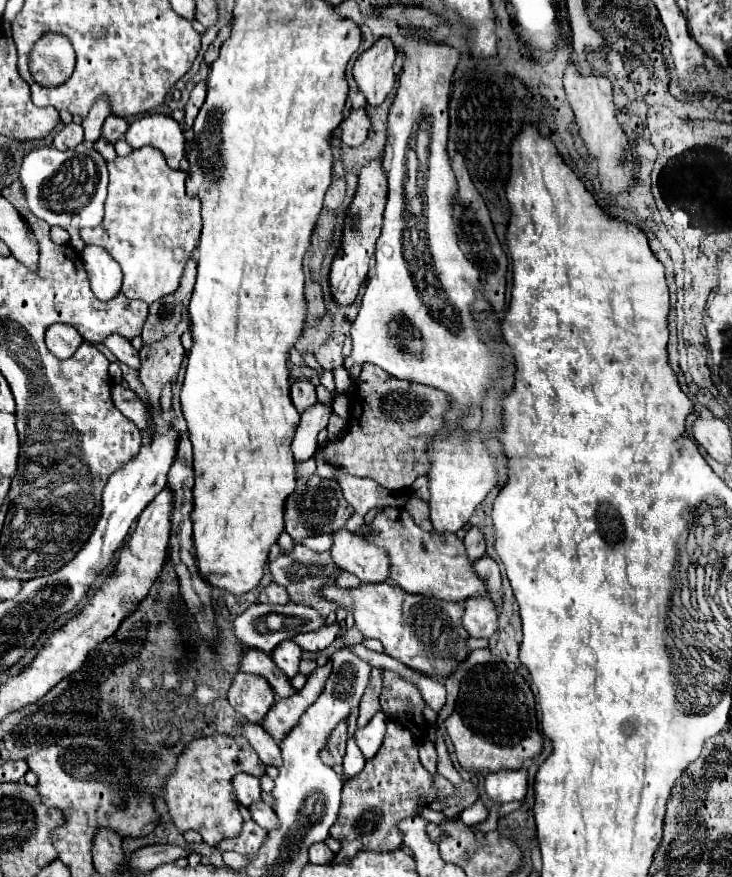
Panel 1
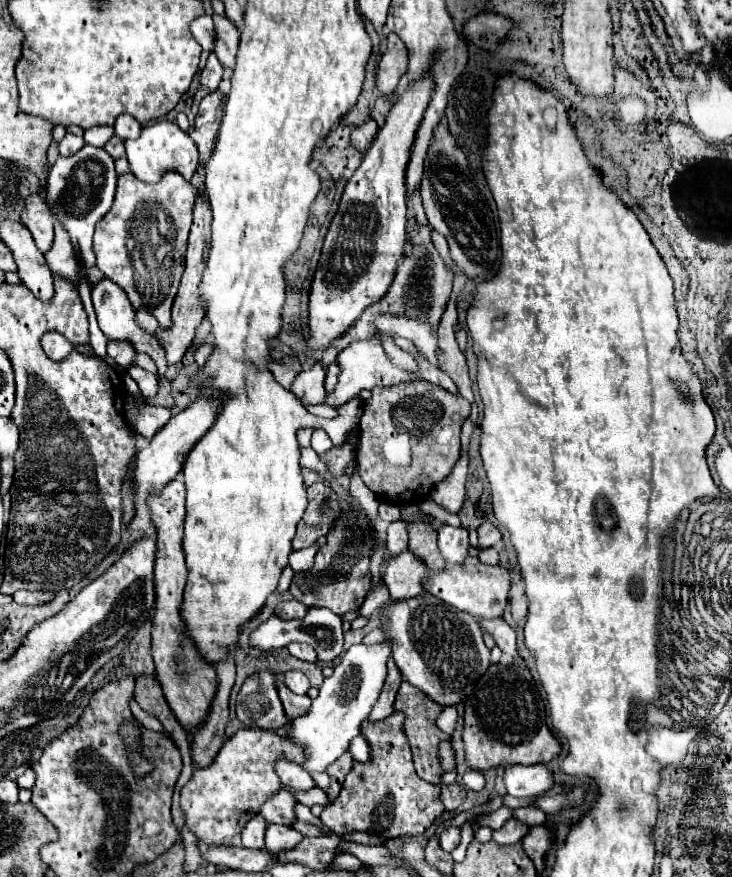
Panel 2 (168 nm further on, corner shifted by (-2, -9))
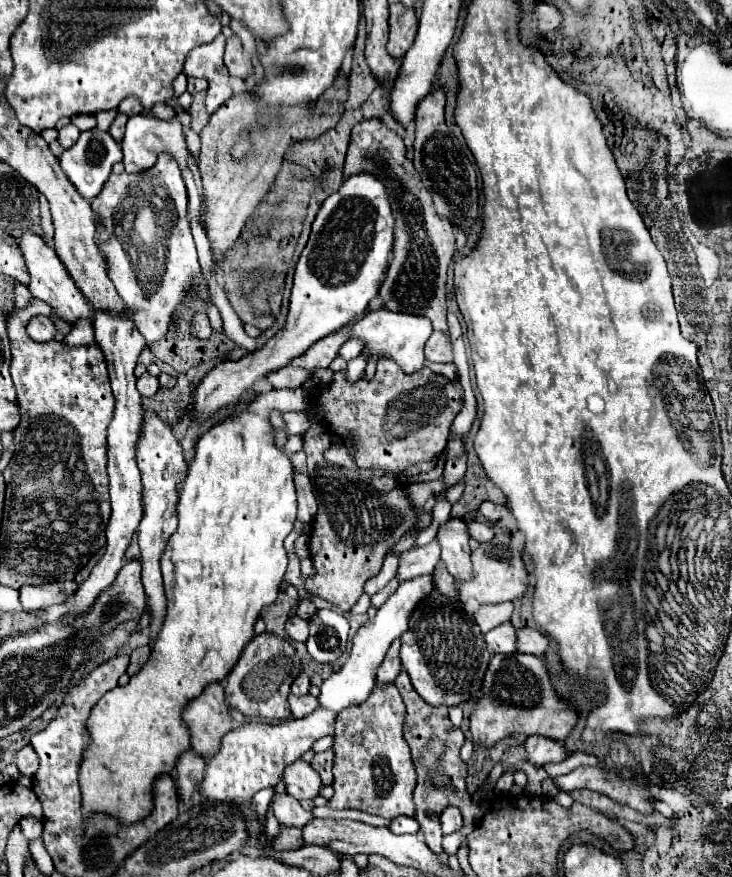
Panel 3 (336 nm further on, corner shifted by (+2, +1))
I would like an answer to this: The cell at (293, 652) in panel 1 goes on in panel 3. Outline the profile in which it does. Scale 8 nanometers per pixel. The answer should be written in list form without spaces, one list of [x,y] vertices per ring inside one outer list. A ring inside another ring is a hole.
[[[300,672],[296,676],[296,680],[292,682],[292,694],[296,694],[296,696],[308,694],[308,688],[310,688],[310,680],[308,680],[308,676],[304,672]]]

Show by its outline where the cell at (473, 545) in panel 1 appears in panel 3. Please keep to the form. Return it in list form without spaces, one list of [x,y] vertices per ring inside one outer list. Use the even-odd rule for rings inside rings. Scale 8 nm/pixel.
[[[484,502],[484,504],[478,508],[478,512],[480,512],[484,518],[488,518],[490,522],[496,522],[496,520],[502,518],[502,508],[496,506],[496,504],[492,504],[492,502]]]

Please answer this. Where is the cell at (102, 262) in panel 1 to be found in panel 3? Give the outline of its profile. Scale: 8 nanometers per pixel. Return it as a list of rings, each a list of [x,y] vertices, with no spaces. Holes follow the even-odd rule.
[[[100,310],[94,316],[94,332],[96,332],[96,342],[100,344],[106,364],[108,364],[108,374],[113,395],[116,400],[116,410],[114,418],[108,426],[108,476],[110,476],[110,504],[112,504],[112,516],[106,528],[108,544],[106,544],[106,554],[100,558],[100,562],[94,566],[92,574],[88,576],[86,582],[80,584],[76,592],[76,600],[72,602],[68,616],[76,616],[82,610],[88,610],[96,596],[112,584],[112,578],[116,578],[116,572],[122,568],[124,552],[132,540],[132,534],[136,532],[140,520],[142,520],[142,496],[140,496],[140,470],[136,466],[136,444],[142,434],[142,424],[144,424],[144,406],[142,406],[142,396],[136,390],[136,378],[134,378],[134,366],[142,350],[148,348],[148,342],[144,336],[138,332],[136,324],[132,318],[126,314],[112,314],[108,310]]]

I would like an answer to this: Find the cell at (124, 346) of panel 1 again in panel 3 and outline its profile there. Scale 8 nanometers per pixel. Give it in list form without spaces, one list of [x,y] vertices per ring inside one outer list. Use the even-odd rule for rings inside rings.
[[[144,372],[144,374],[138,378],[136,386],[138,386],[138,392],[140,392],[142,396],[154,396],[159,390],[159,380],[156,376]]]

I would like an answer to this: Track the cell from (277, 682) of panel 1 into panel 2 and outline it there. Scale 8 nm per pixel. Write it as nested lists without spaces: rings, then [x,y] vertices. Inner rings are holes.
[[[278,682],[278,694],[280,694],[280,700],[284,704],[284,710],[286,710],[288,720],[298,718],[298,716],[304,716],[308,712],[308,706],[310,706],[310,698],[308,696],[296,696],[296,694],[292,694],[284,686],[284,682]]]

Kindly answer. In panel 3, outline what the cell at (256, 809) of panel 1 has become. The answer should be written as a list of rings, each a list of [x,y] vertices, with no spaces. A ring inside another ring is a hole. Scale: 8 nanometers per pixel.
[[[280,826],[280,832],[270,840],[276,850],[294,850],[304,844],[302,828],[296,826]]]

